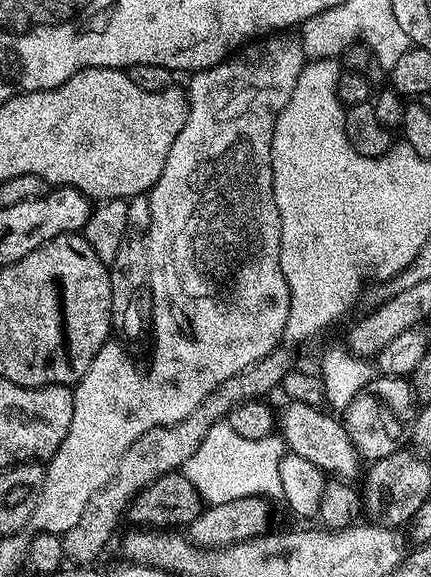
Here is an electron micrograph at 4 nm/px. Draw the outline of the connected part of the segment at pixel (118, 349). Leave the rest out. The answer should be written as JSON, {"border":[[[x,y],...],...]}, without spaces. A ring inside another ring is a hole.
{"border":[[[275,34],[270,38],[259,38],[254,42],[244,44],[242,48],[228,56],[226,60],[222,60],[217,66],[206,68],[204,72],[194,73],[190,77],[191,88],[186,89],[189,105],[187,121],[181,130],[181,134],[177,134],[177,142],[173,142],[173,150],[169,150],[169,158],[165,162],[165,170],[161,170],[161,178],[157,178],[154,188],[149,193],[151,202],[149,223],[151,229],[145,241],[148,256],[146,256],[146,259],[149,261],[151,271],[156,277],[175,275],[169,277],[168,280],[161,281],[160,284],[158,281],[157,284],[158,291],[160,288],[161,291],[167,292],[168,297],[156,295],[153,300],[153,324],[154,327],[155,324],[159,327],[155,332],[155,368],[149,369],[143,376],[142,370],[135,368],[134,362],[123,353],[122,346],[124,347],[124,345],[122,343],[119,343],[119,345],[108,342],[101,346],[101,350],[97,350],[89,370],[79,379],[78,384],[74,385],[73,420],[69,422],[67,437],[63,439],[54,456],[46,461],[43,485],[39,491],[39,497],[35,503],[29,525],[30,531],[33,530],[32,533],[47,533],[62,537],[64,532],[68,532],[77,524],[81,514],[85,512],[85,506],[89,502],[89,498],[93,494],[97,494],[97,490],[101,490],[106,486],[109,478],[113,478],[116,464],[125,454],[125,450],[129,450],[129,446],[133,446],[133,442],[137,442],[137,438],[141,438],[146,432],[154,428],[168,428],[185,418],[189,418],[189,414],[193,414],[193,410],[197,410],[197,406],[201,406],[201,402],[205,402],[205,398],[217,386],[221,386],[221,382],[237,375],[241,370],[257,363],[261,358],[265,358],[270,352],[274,352],[280,347],[283,327],[289,318],[289,298],[291,295],[279,261],[281,222],[279,221],[279,207],[275,201],[275,191],[273,190],[271,143],[273,142],[275,123],[279,117],[279,111],[289,102],[289,98],[297,86],[297,78],[301,78],[304,63],[305,53],[302,43],[296,37],[294,40],[291,34]],[[170,304],[183,315],[183,320],[187,323],[187,336],[195,343],[195,360],[175,360],[174,354],[171,353],[171,332],[169,329],[163,328],[167,324],[167,319],[171,316]]]}

